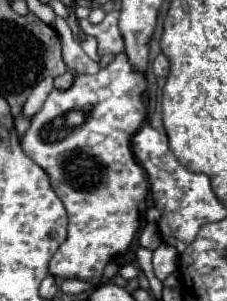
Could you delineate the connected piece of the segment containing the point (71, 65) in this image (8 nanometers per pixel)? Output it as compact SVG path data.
M56 19L56 25L54 25L58 37L60 37L60 43L62 43L62 57L64 57L64 63L68 65L68 71L72 71L74 75L94 75L100 67L96 61L92 61L84 51L82 47L78 45L78 41L72 37L70 33L70 27L66 25L64 19Z

